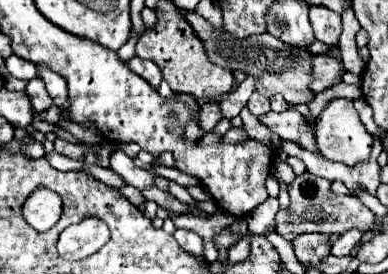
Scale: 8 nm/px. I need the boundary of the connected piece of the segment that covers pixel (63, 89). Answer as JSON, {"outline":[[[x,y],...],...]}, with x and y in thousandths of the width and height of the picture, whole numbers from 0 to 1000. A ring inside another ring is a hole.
{"outline":[[[95,237],[95,281],[111,288],[121,332],[137,354],[137,383],[157,391],[173,369],[173,303],[168,303],[168,288],[157,274],[147,274],[142,259],[111,245],[111,237]]]}

